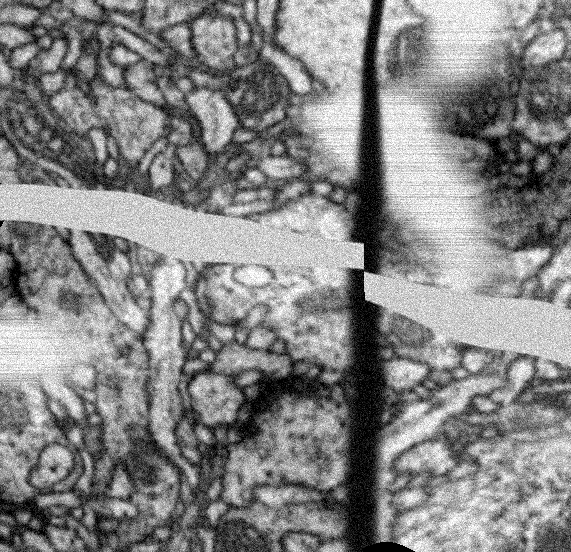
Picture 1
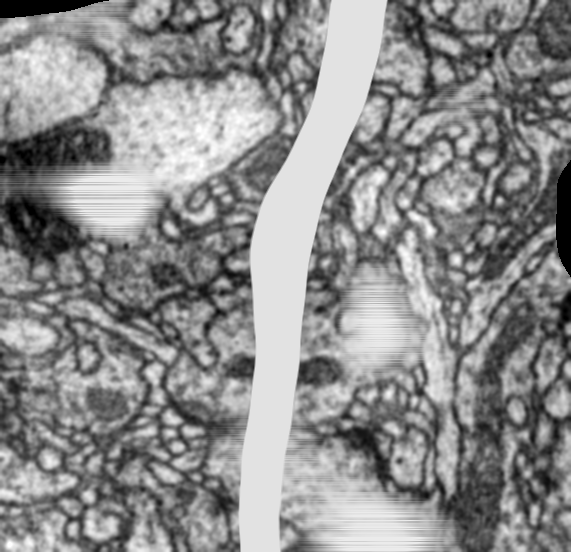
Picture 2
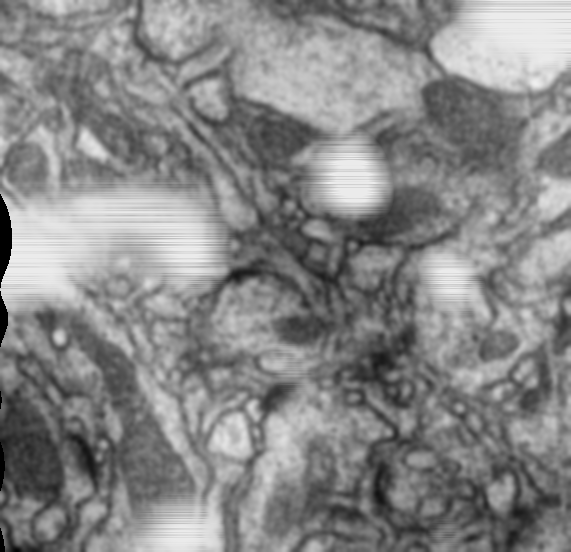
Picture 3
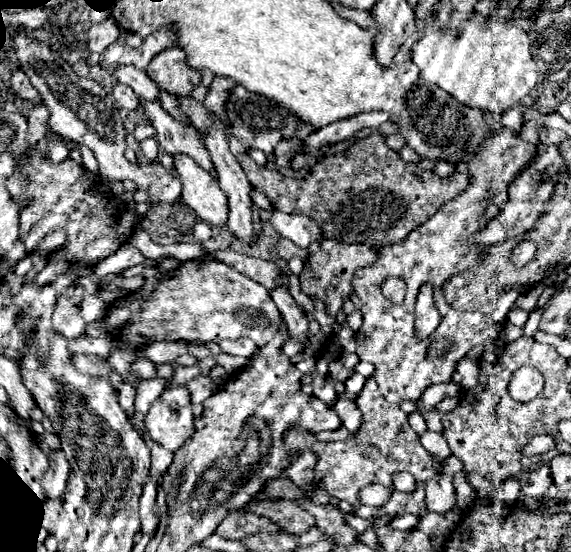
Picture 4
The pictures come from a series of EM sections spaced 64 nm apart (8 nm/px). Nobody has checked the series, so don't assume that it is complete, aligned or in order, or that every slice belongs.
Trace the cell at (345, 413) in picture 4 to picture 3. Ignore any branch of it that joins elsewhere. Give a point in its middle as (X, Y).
(409, 417)

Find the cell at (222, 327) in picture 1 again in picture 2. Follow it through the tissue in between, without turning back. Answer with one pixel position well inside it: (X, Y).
(388, 396)

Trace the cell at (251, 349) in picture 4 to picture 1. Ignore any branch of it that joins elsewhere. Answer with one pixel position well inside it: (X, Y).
(261, 339)

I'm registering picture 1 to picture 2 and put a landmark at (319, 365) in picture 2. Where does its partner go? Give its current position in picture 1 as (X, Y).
(313, 297)

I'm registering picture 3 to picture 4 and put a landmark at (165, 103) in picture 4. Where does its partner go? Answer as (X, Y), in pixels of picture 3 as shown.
(201, 129)

